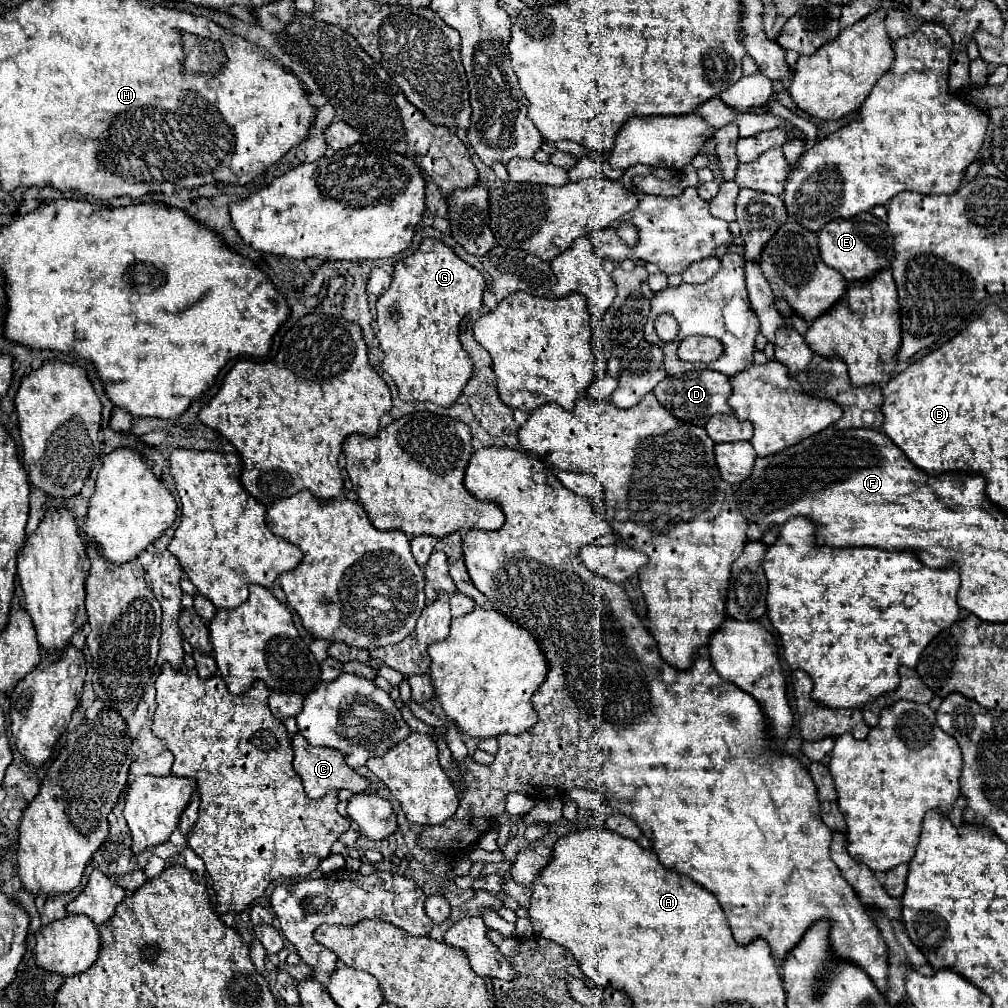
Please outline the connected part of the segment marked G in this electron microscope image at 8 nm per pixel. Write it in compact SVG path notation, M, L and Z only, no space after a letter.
M424 239L412 257L406 257L394 265L392 285L376 301L376 337L380 349L384 351L382 369L396 383L402 401L430 401L440 407L450 407L462 395L462 389L472 377L472 359L458 339L458 325L468 311L482 307L484 289L486 281L482 273L436 239Z

